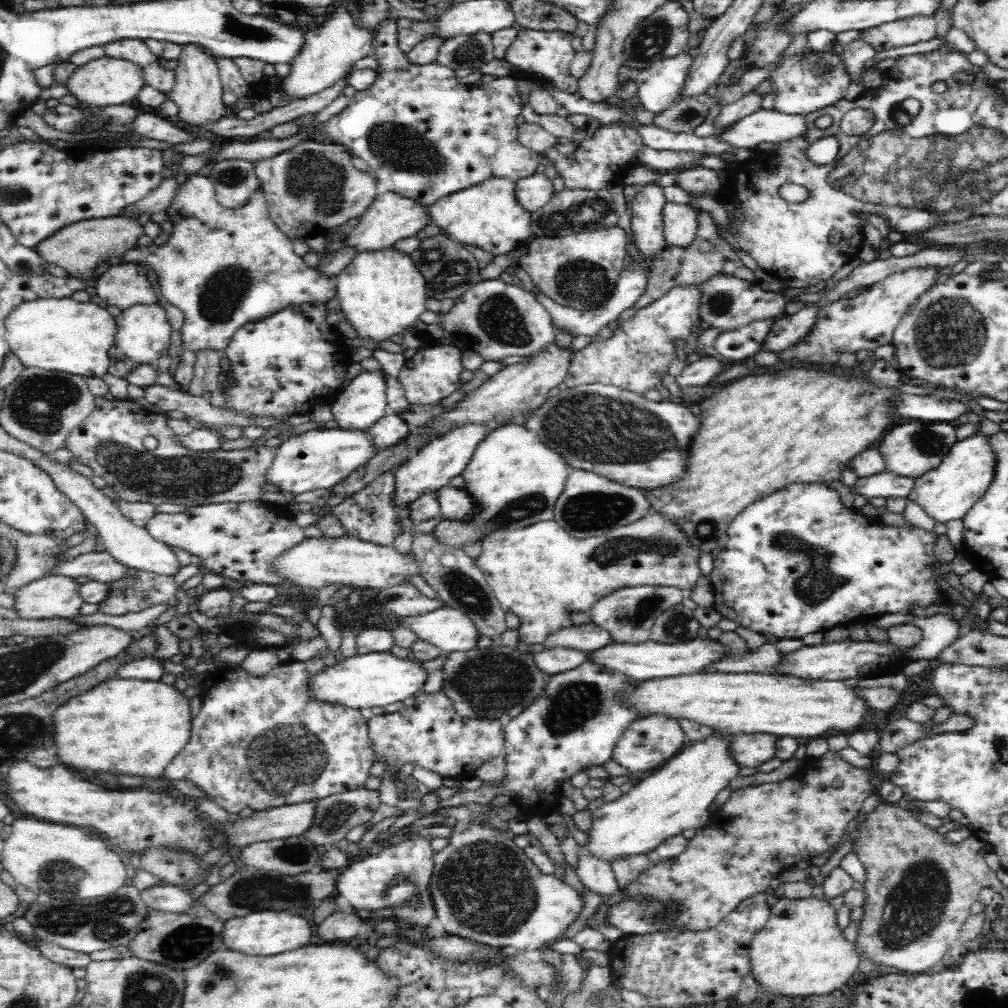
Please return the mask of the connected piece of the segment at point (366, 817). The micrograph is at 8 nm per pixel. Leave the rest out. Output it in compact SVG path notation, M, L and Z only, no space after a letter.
M366 787L344 791L323 799L318 799L315 806L316 820L312 826L307 828L303 834L304 838L322 851L329 849L345 838L346 834L352 828L368 823L376 813L380 803L379 792L377 790L368 790Z

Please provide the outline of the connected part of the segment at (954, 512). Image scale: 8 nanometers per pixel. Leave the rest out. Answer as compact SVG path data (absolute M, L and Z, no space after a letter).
M974 433L970 438L957 440L936 468L916 479L914 488L906 496L907 500L921 506L934 522L946 524L950 520L960 520L992 484L997 464L998 456L991 448L990 436Z

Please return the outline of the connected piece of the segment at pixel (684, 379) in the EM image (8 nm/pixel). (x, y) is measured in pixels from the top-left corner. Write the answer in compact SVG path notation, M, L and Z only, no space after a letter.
M700 357L698 361L687 364L680 375L675 377L680 388L711 384L714 377L718 376L730 363L722 362L714 357Z

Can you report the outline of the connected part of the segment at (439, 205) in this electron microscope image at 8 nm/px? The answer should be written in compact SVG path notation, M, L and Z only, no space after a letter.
M494 176L482 180L480 184L440 198L427 210L441 234L462 245L475 245L494 256L510 253L534 238L531 214L516 201L515 181L507 178Z

